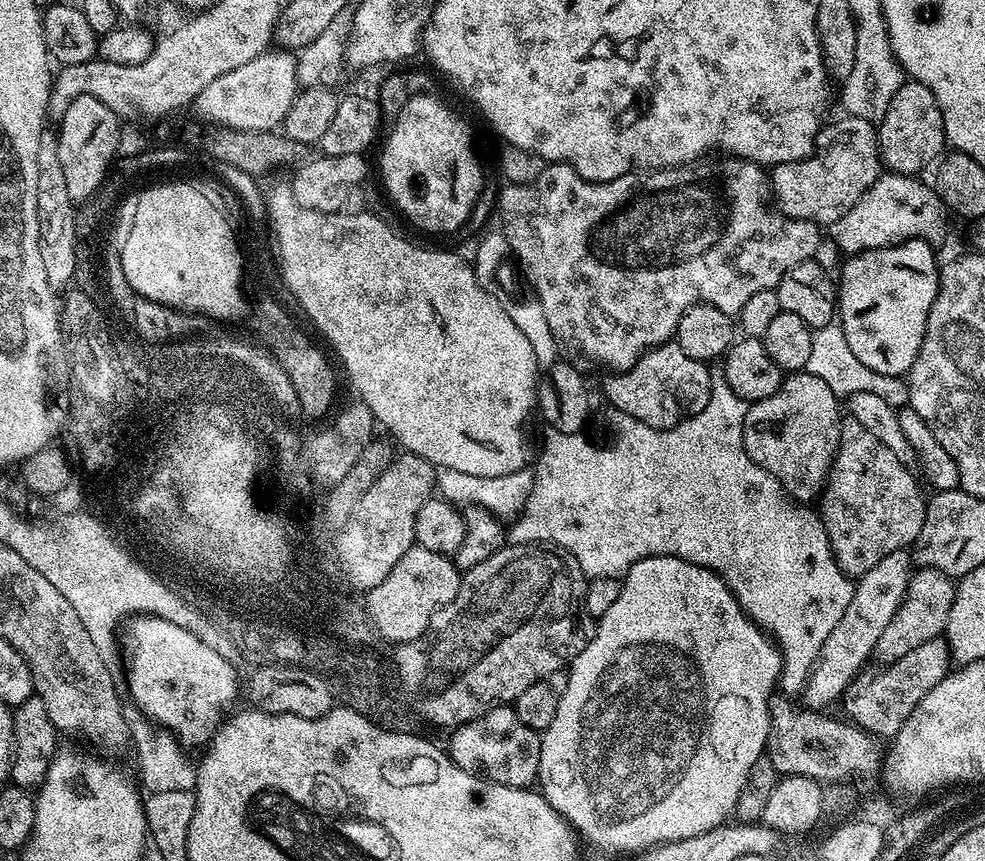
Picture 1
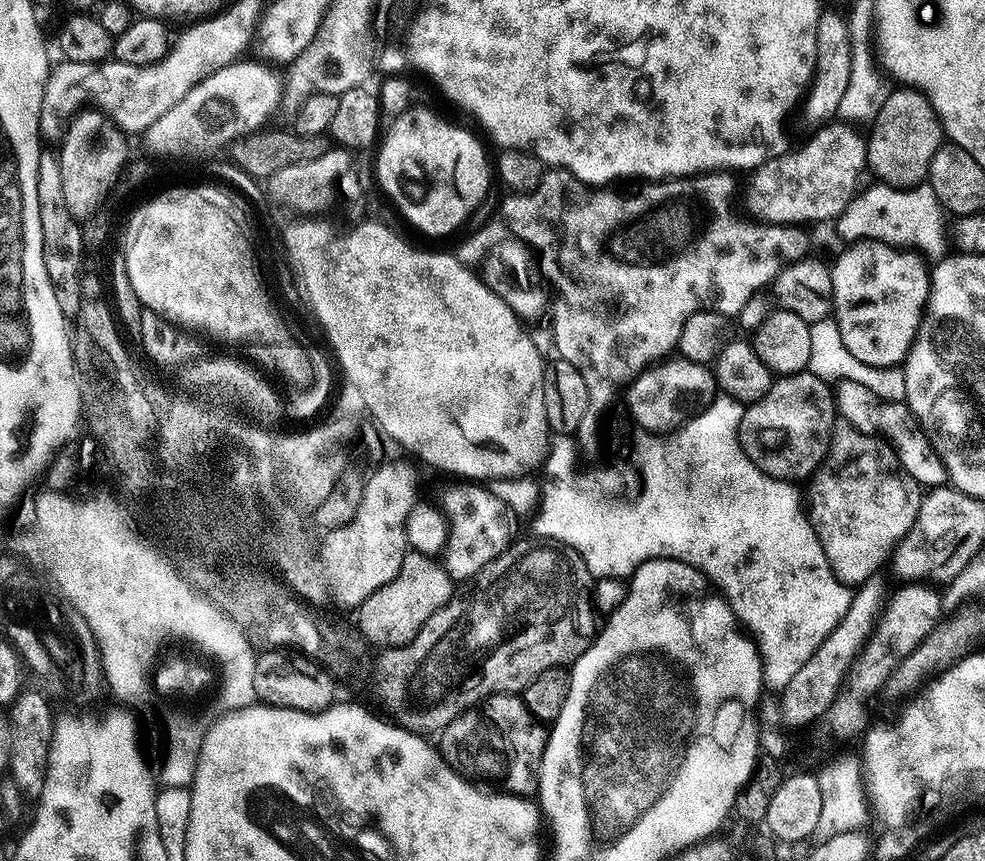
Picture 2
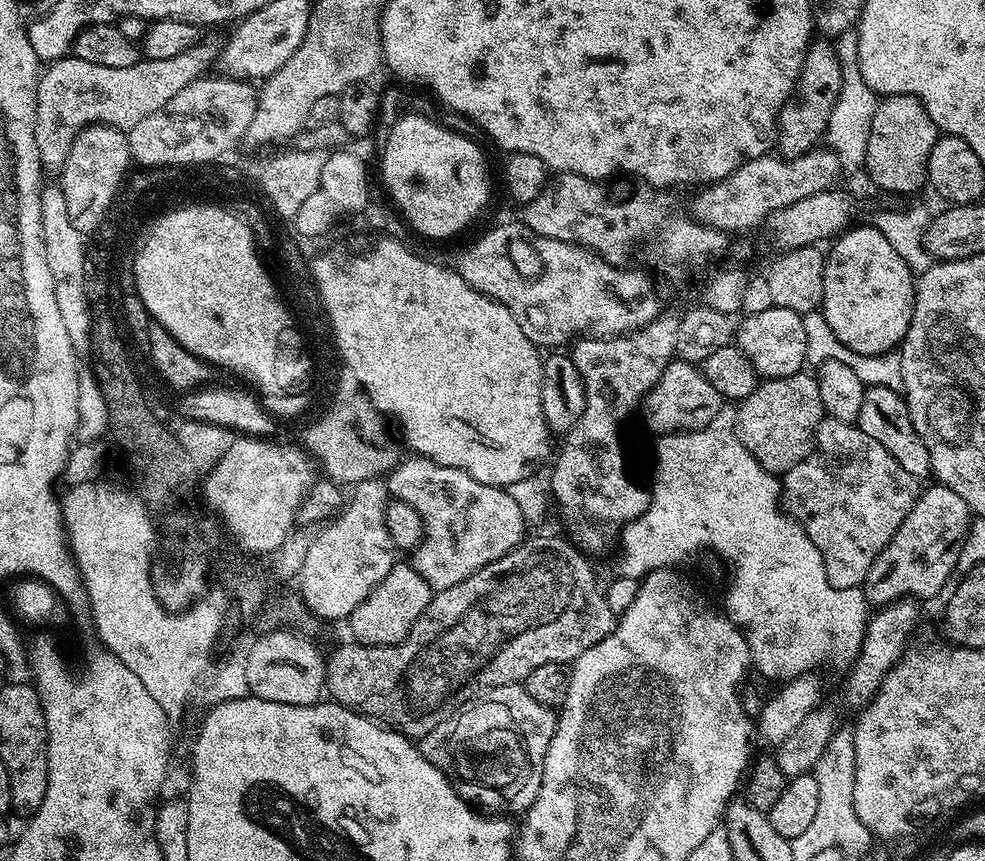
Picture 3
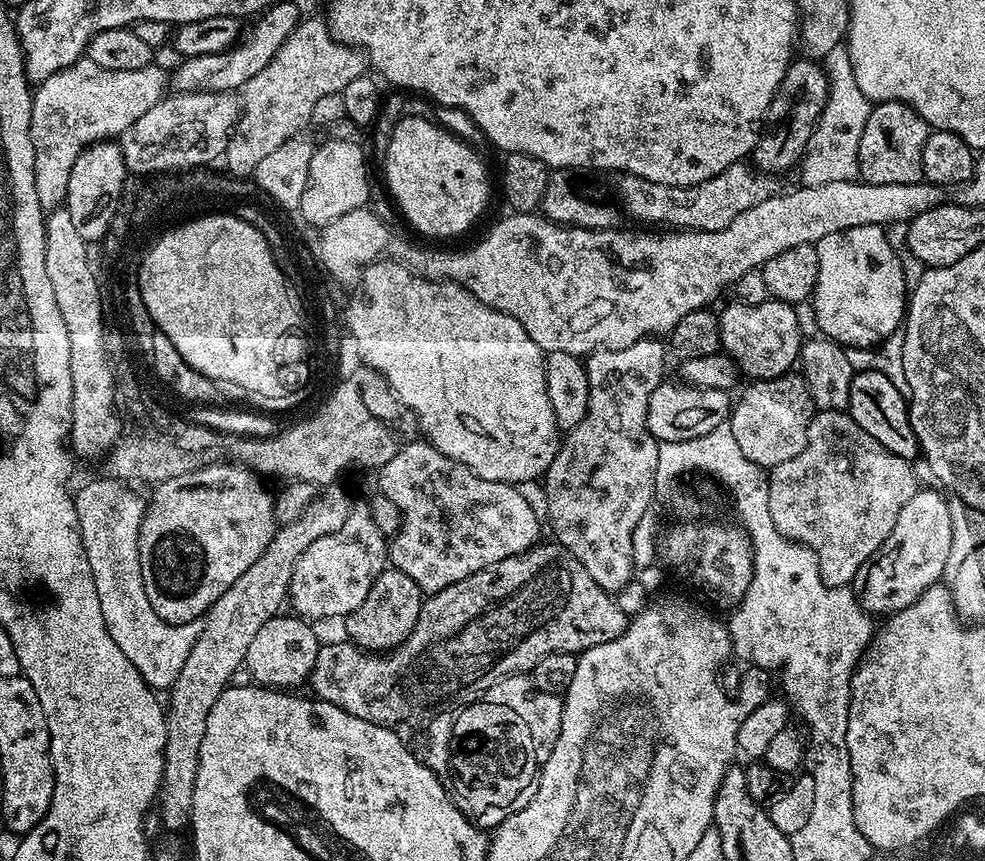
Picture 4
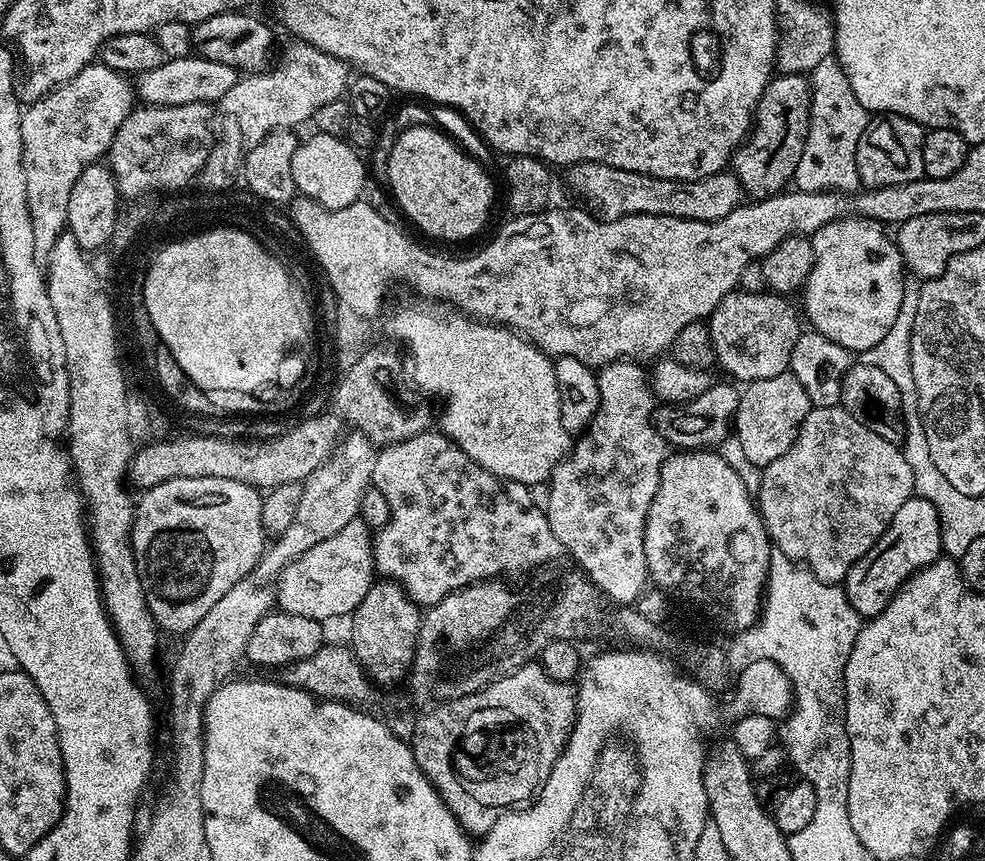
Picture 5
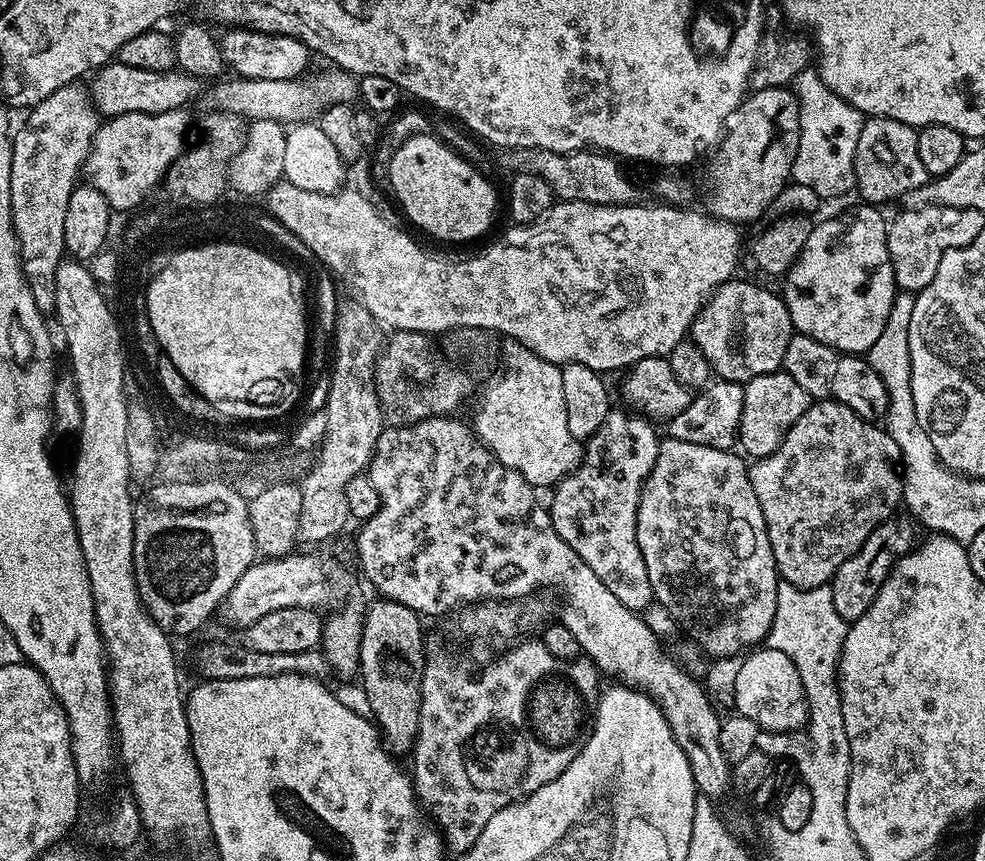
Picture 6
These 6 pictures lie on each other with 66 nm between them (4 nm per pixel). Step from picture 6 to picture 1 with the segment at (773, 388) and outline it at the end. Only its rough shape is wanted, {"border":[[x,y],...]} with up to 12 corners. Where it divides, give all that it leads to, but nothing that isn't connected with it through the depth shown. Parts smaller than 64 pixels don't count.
{"border":[[801,370],[748,404],[744,449],[793,501],[821,495],[842,404]]}

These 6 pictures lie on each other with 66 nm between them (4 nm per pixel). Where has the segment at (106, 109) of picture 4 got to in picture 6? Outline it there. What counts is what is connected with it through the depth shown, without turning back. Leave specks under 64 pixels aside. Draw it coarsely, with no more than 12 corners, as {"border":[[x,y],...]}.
{"border":[[77,82],[12,136],[12,221],[45,314],[102,117]]}

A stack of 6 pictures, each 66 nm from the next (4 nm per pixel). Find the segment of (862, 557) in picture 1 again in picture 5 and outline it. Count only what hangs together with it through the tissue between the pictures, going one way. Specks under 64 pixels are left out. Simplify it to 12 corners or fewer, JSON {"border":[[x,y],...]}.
{"border":[[843,406],[806,414],[754,499],[823,584],[914,495],[903,447]]}

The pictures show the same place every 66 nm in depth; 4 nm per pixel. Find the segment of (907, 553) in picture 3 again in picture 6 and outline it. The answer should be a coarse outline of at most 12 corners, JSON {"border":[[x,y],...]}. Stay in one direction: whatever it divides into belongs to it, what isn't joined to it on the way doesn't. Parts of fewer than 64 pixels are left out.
{"border":[[893,514],[832,575],[844,620],[870,610],[890,570],[917,543]]}

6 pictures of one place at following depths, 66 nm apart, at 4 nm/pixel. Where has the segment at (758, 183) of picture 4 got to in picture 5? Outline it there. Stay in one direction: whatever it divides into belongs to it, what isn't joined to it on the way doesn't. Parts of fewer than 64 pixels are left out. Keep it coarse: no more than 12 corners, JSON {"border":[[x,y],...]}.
{"border":[[574,164],[573,194],[605,220],[654,214],[715,222],[742,203],[728,170],[654,178]]}

